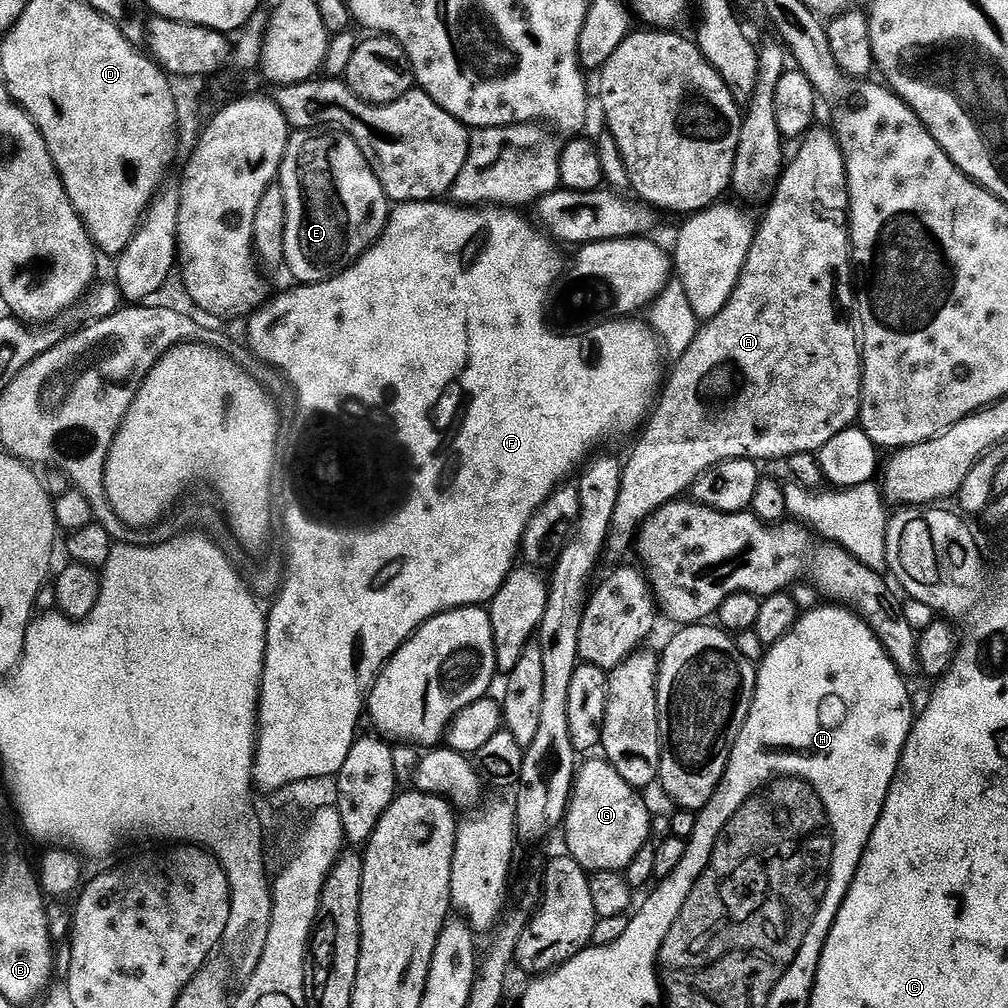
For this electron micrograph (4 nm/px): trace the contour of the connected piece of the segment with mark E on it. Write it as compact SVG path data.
M296 130L289 135L278 177L286 198L284 264L301 285L321 284L352 267L376 245L390 215L388 196L372 173L372 167L368 165L356 139L339 130L323 131Z

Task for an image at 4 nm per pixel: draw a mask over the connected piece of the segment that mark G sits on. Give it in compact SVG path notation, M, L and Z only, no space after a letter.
M588 758L588 760L579 765L576 780L572 783L572 799L568 802L568 813L564 816L564 823L562 825L562 833L564 832L564 840L568 843L566 848L567 855L571 856L572 859L577 860L579 864L584 867L584 871L591 874L594 872L624 872L628 869L632 862L635 860L635 856L640 850L649 843L650 838L648 835L652 832L652 816L648 813L646 805L640 801L641 793L637 789L631 788L626 782L626 778L622 778L622 774L618 774L618 770L614 770L614 766L606 758L599 758L600 760L592 760L596 758Z

